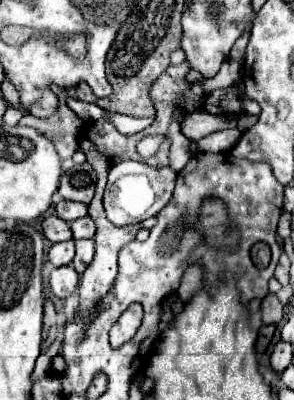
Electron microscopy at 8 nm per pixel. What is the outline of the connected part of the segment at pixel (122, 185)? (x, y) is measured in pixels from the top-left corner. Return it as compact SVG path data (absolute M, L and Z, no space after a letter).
M124 160L114 164L110 168L104 192L104 208L108 220L116 226L128 226L156 216L172 198L174 182L176 182L176 172L172 168L158 170L144 162L134 162L134 160Z

